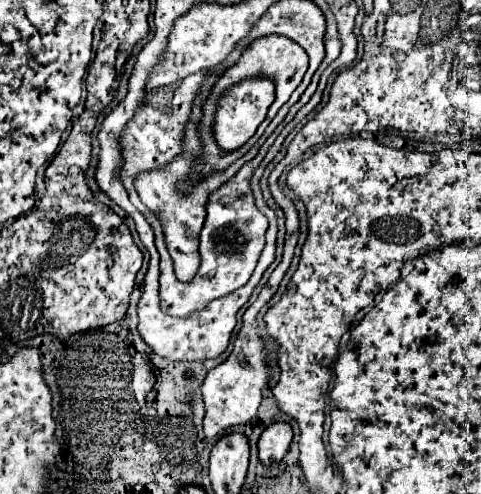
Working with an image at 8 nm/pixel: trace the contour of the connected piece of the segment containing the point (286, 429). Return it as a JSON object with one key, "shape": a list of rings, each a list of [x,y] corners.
{"shape":[[[272,423],[268,425],[258,441],[258,455],[260,461],[270,467],[270,465],[278,465],[282,461],[282,457],[286,455],[288,447],[292,441],[292,427],[288,423]]]}

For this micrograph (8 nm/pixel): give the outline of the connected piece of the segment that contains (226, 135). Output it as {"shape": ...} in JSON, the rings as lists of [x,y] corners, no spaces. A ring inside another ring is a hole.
{"shape":[[[232,85],[228,91],[222,93],[222,97],[216,103],[216,113],[214,113],[214,141],[220,147],[220,151],[230,153],[240,149],[258,129],[258,125],[266,119],[268,107],[274,101],[274,85],[264,85],[260,93],[256,93],[256,85]]]}

